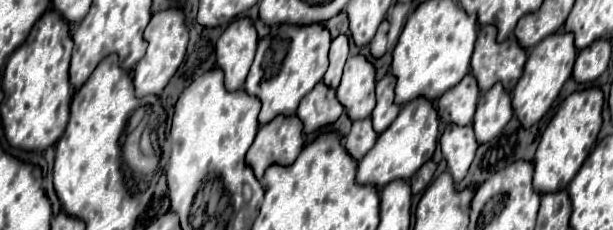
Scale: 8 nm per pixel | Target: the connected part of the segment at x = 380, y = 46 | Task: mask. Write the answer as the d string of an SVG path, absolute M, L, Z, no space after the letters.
M384 20L384 22L378 26L378 32L376 32L374 40L370 42L372 56L382 56L382 54L386 52L386 34L388 34L388 22Z

